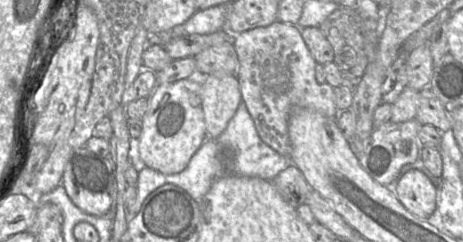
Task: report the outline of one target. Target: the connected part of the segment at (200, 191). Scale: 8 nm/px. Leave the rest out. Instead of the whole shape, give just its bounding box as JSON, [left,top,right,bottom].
[126,101,289,221]

